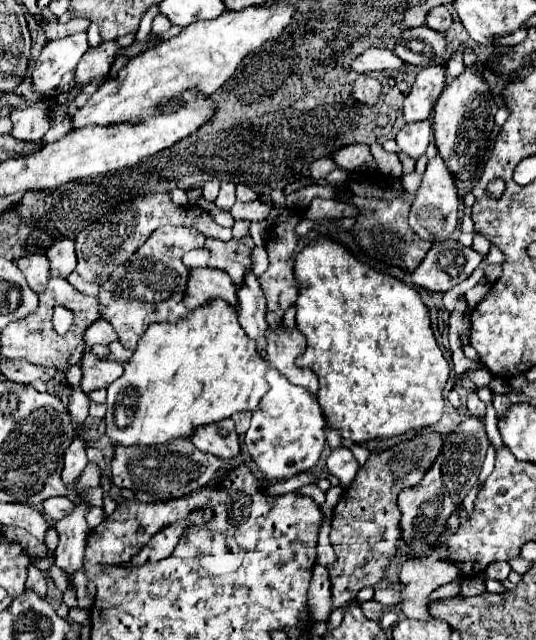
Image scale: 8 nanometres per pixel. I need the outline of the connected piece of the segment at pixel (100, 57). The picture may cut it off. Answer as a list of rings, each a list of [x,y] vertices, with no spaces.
[[[103,40],[99,46],[91,46],[81,62],[75,68],[75,88],[73,92],[79,94],[81,86],[89,84],[93,78],[105,78],[115,62],[117,52],[121,50],[121,46],[117,44],[117,40]]]

